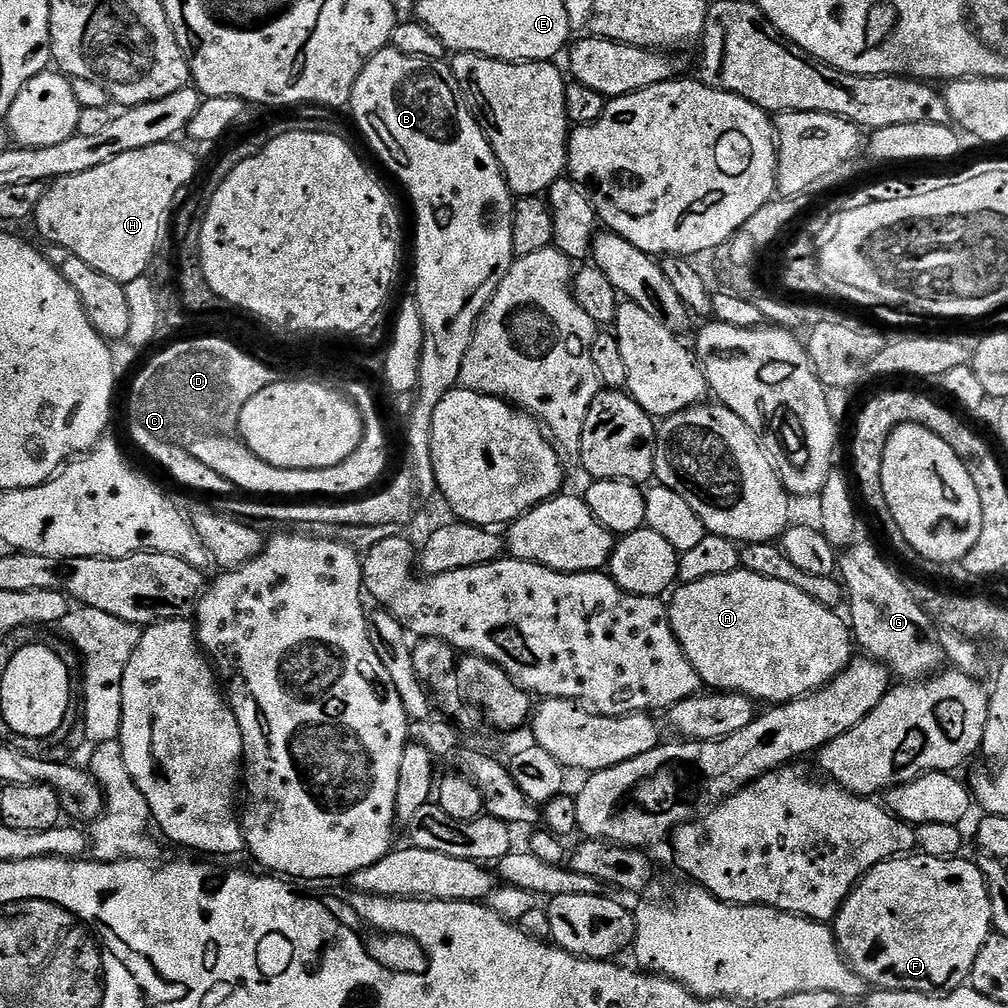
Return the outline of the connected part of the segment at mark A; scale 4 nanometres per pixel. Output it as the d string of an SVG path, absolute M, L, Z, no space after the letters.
M737 570L730 574L718 574L714 578L702 578L698 582L680 584L671 593L671 596L672 600L669 599L667 601L670 626L682 646L686 658L690 662L690 666L694 666L694 670L700 675L701 681L709 689L743 692L745 696L751 696L753 701L772 700L768 702L779 706L790 700L799 700L801 696L807 696L808 693L814 692L818 688L823 688L825 684L831 684L832 679L839 672L844 671L854 659L854 653L852 653L852 648L854 649L854 637L849 625L846 623L845 617L843 615L840 617L841 613L839 611L822 606L814 598L810 598L810 594L798 590L798 586L794 586L793 584L778 582L774 578L766 578L757 572Z

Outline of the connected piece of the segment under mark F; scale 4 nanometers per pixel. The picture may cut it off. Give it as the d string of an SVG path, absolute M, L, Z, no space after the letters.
M905 854L897 856L878 866L874 866L860 883L853 888L852 893L846 898L846 902L838 910L834 921L836 942L844 959L873 989L886 992L922 992L925 994L943 994L953 992L955 988L963 988L969 983L974 970L974 958L978 958L978 950L982 950L982 942L986 942L988 936L993 935L991 920L990 890L987 888L987 880L983 877L979 863L964 860L965 858L953 858L951 860L934 860L931 856L923 854Z

